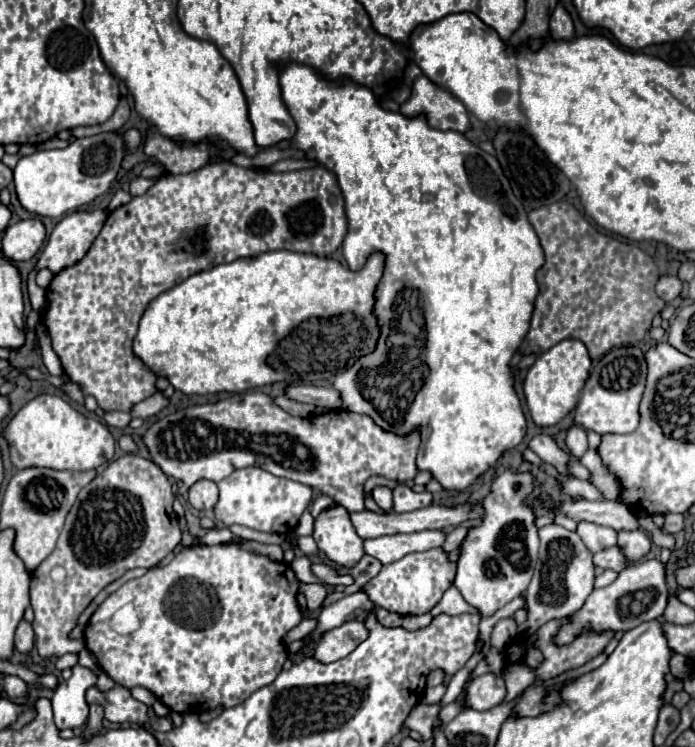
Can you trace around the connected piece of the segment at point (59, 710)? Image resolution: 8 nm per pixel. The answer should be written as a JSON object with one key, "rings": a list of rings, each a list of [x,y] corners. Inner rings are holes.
{"rings":[[[72,667],[72,677],[68,681],[60,681],[52,695],[54,723],[58,729],[78,729],[88,719],[88,703],[86,691],[96,683],[96,675],[82,667]]]}

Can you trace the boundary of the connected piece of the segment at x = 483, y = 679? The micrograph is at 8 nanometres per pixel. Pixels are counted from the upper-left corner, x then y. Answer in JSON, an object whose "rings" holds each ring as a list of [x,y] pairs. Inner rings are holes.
{"rings":[[[480,675],[472,679],[466,685],[466,697],[464,697],[464,707],[476,709],[476,711],[486,711],[502,703],[506,695],[504,679],[500,675]]]}

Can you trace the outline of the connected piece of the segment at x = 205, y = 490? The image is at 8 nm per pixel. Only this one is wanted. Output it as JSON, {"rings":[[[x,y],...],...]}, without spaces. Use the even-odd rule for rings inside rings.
{"rings":[[[206,479],[196,483],[196,487],[190,487],[190,491],[188,491],[188,501],[198,511],[214,509],[216,503],[218,503],[218,487],[216,487],[216,483],[208,483]]]}

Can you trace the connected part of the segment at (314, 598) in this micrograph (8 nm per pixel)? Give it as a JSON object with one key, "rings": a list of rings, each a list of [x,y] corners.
{"rings":[[[302,583],[300,591],[306,597],[310,597],[310,601],[308,601],[308,613],[318,613],[318,609],[322,607],[322,603],[326,599],[326,587],[322,587],[322,585],[304,585]]]}

